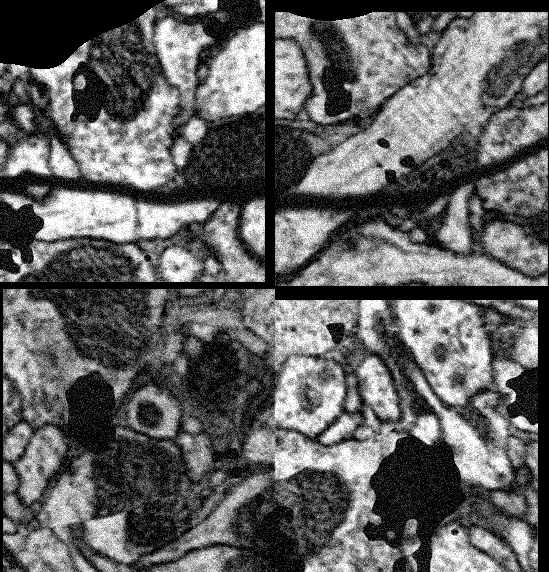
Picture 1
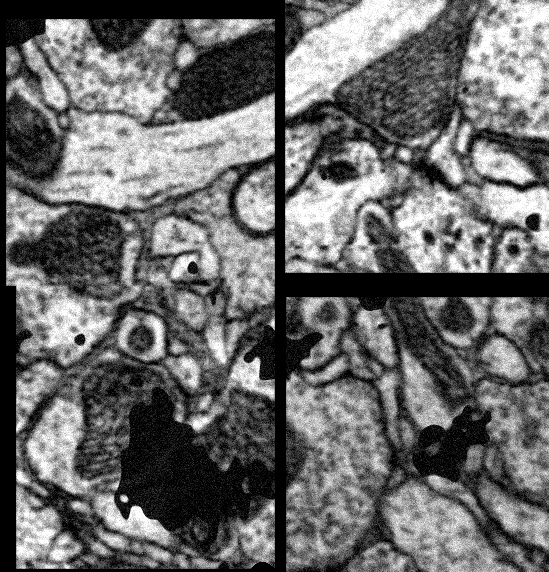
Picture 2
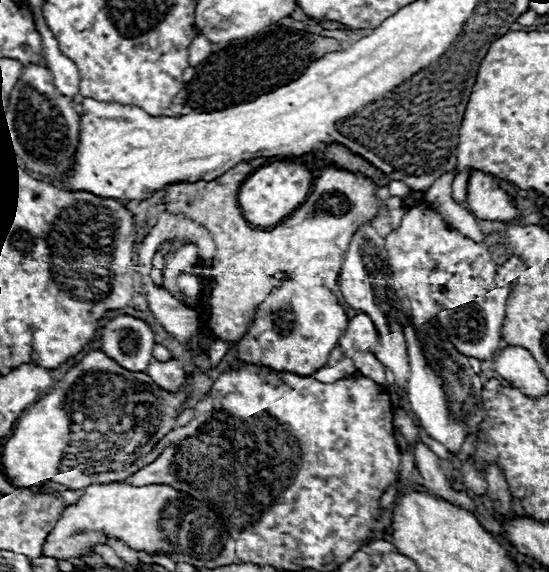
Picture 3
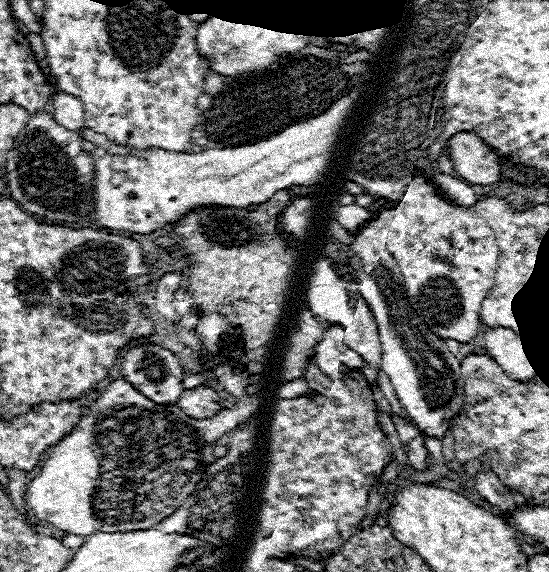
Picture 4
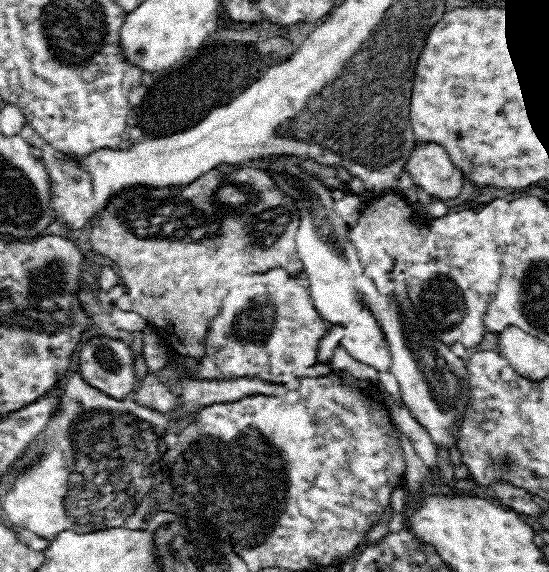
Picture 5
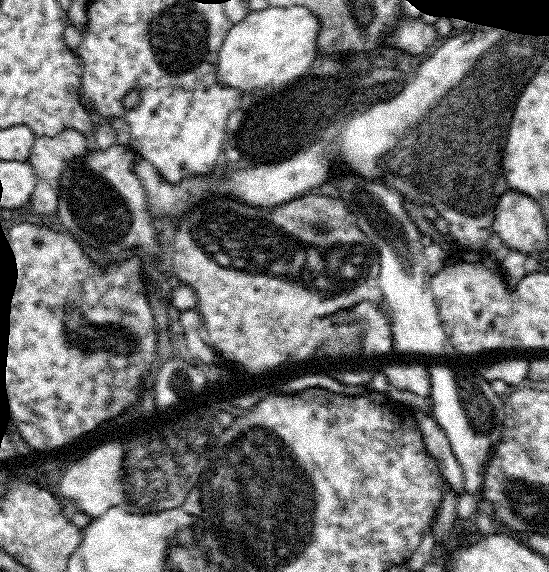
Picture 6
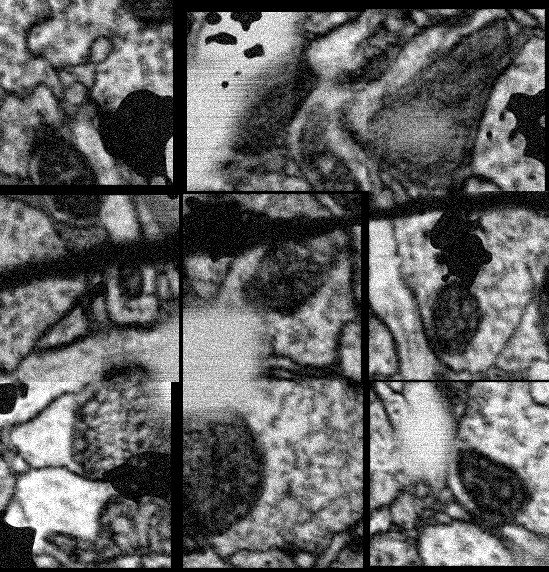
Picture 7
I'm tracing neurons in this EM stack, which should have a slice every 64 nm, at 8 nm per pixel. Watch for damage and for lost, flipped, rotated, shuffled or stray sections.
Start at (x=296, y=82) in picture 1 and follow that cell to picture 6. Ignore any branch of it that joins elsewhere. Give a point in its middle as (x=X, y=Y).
(x=269, y=47)

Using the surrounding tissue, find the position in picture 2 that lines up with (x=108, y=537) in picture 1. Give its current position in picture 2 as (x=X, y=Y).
(x=57, y=469)

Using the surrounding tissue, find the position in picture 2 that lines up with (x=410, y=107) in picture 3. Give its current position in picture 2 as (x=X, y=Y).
(x=404, y=71)

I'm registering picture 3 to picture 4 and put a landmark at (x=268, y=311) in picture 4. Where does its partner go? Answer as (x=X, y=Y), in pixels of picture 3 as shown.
(x=232, y=279)

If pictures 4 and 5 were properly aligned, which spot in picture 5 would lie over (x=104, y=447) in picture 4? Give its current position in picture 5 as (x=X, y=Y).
(x=69, y=449)

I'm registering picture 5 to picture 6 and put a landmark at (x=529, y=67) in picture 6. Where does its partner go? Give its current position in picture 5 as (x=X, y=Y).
(x=425, y=21)

